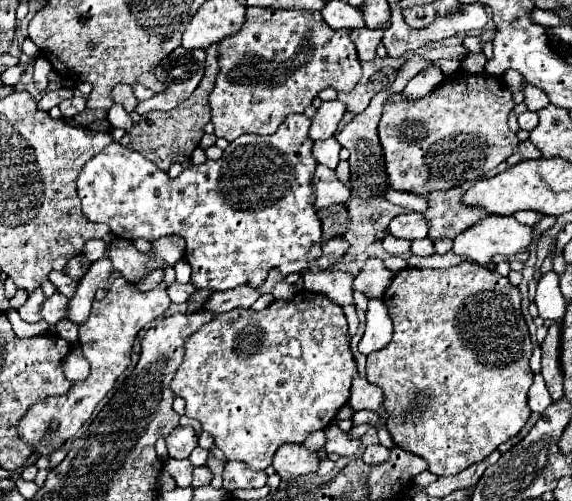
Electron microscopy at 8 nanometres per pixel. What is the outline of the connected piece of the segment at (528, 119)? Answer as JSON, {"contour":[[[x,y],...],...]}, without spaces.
{"contour":[[[525,111],[525,113],[519,115],[519,127],[525,129],[525,131],[533,131],[535,125],[537,125],[537,121],[539,121],[537,113],[533,113],[533,111]]]}

